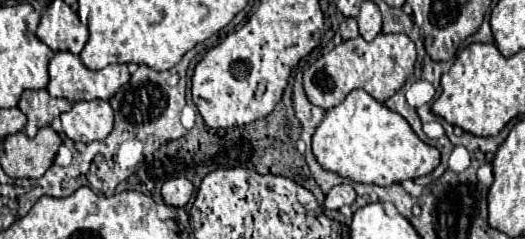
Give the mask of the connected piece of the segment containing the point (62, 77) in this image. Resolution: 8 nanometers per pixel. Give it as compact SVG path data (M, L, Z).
M60 51L50 61L50 83L48 93L52 97L64 97L68 101L90 101L90 99L110 99L124 83L128 83L130 73L124 63L114 63L98 71L90 71L82 65L78 55L72 55L68 51Z

